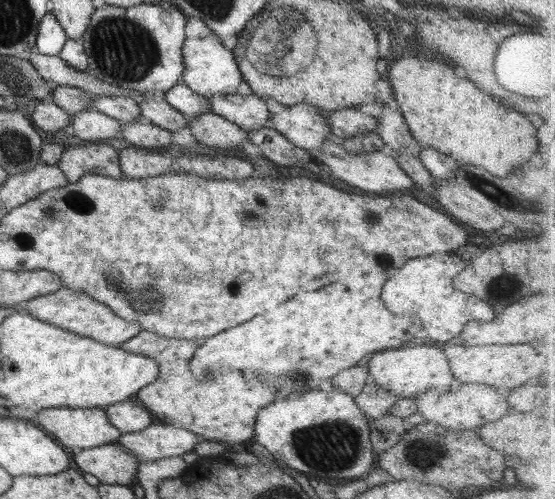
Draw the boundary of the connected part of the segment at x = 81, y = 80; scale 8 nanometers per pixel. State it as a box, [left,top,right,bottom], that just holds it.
[28,54,143,102]

